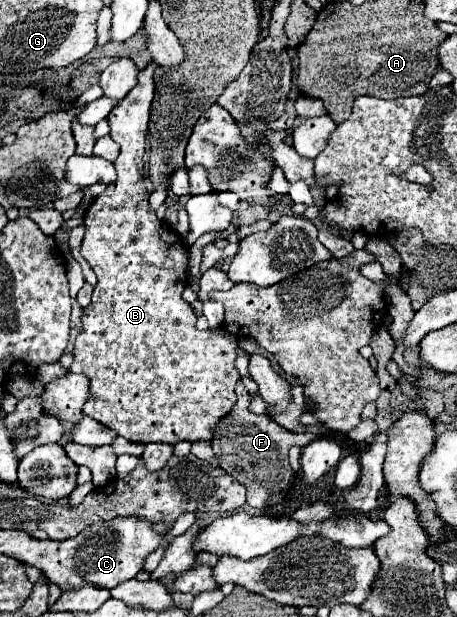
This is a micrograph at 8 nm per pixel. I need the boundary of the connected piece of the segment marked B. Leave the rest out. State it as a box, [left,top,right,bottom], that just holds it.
[71,61,241,443]

